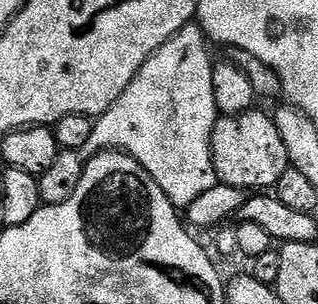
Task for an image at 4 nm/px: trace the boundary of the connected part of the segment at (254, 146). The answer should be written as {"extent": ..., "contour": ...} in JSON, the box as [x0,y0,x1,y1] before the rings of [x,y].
{"extent":[211,107,291,191],"contour":[[[254,107],[243,115],[221,117],[213,128],[211,147],[220,184],[246,191],[269,191],[279,183],[279,179],[283,179],[283,171],[291,167],[287,147],[279,136],[279,127],[275,127],[268,112],[260,113],[259,110]]]}

